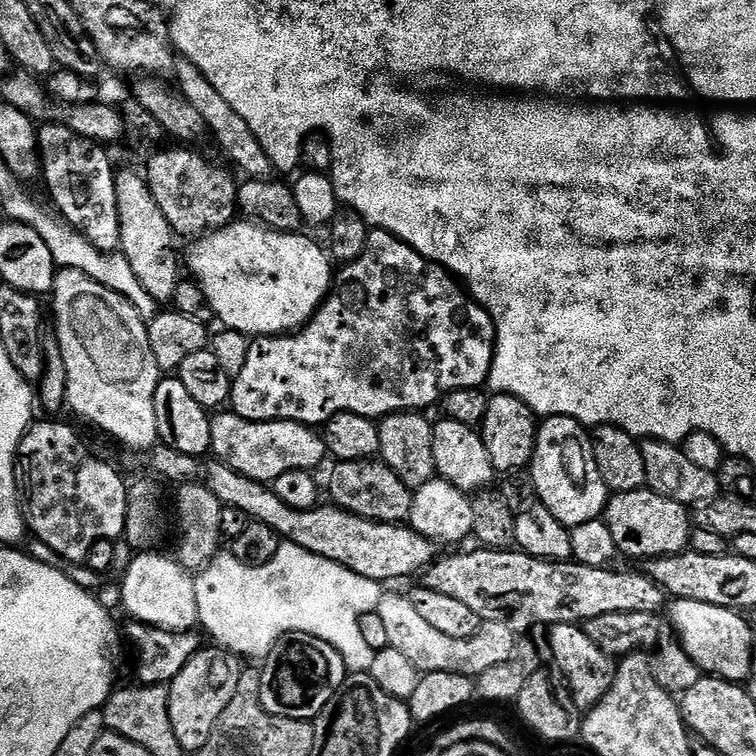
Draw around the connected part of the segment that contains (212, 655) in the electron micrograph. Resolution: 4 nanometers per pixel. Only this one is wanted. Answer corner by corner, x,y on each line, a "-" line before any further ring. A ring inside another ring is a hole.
219,646
211,647
201,647
167,685
170,722
174,722
174,734
188,754
206,746
222,710
226,710
230,698
234,698
240,681
242,664
236,653

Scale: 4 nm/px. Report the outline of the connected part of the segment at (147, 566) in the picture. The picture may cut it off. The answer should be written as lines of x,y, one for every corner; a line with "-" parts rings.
153,550
133,555
120,584
120,600
133,621
171,632
195,629
200,615
193,573
171,555
159,556
158,553

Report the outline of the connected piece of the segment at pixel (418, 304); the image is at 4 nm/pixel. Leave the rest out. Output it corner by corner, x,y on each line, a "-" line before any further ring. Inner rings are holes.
372,230
369,231
368,245
364,253
354,262
343,265
335,273
328,297
324,299
319,310
309,318
303,328
282,336
257,336
251,341
250,354
246,354
246,366
242,366
242,374
238,374
232,381
230,408
237,416
259,424
271,420
293,420
309,426
322,426
339,412
353,412
363,416
383,418
394,415
396,412
427,410
426,408
431,404
432,407
439,405
443,397
448,396
452,391
487,385
495,353
496,327
494,322
486,309
468,295
464,285
443,266
418,254
407,242
399,240
394,234

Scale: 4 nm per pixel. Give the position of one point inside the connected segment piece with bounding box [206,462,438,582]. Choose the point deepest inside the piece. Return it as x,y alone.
382,552

